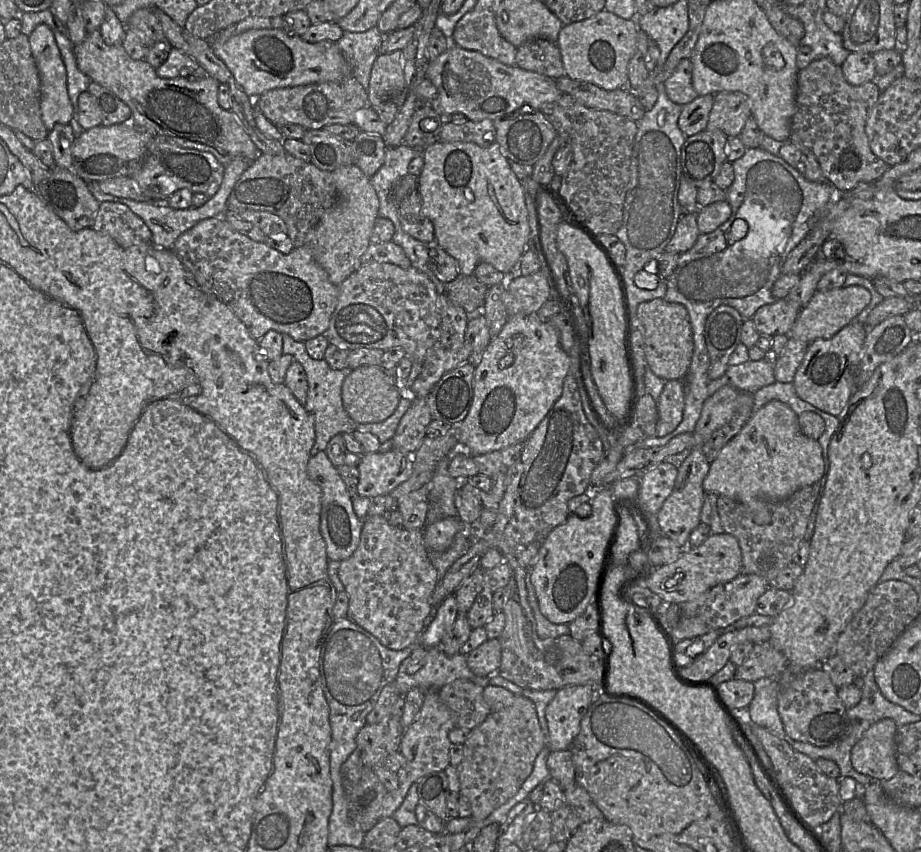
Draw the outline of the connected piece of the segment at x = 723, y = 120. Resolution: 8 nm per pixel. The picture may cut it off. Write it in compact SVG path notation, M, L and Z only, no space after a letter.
M723 91L714 95L714 104L705 130L721 130L729 138L739 136L747 120L752 117L749 98L742 92Z

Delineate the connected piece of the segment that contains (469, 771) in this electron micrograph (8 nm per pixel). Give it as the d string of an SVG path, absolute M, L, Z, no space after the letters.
M515 695L511 705L491 712L480 725L471 730L464 743L463 760L456 768L460 781L459 794L469 801L474 824L482 822L518 792L544 747L545 736L535 705L521 695Z

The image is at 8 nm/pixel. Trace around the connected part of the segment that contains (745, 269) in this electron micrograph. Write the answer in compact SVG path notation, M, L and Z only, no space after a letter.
M765 135L760 148L747 148L745 154L732 163L735 179L726 191L732 208L731 217L715 231L700 234L694 246L680 255L675 271L666 280L664 299L685 306L693 331L693 356L683 379L683 419L673 432L664 437L645 437L637 444L639 447L665 446L679 434L693 433L705 400L723 386L753 394L776 381L772 355L759 361L729 365L721 378L711 380L704 329L707 317L721 305L733 307L745 321L751 319L760 307L774 303L772 288L782 275L789 254L810 233L816 218L837 196L836 189L829 182L809 181L785 162L778 155L783 143Z

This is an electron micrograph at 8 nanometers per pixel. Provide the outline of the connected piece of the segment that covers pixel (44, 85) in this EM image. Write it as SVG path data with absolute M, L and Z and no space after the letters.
M39 24L28 36L32 56L35 60L41 85L40 113L41 119L50 132L56 123L68 124L72 119L73 105L67 90L67 73L61 53L51 29L45 24Z

